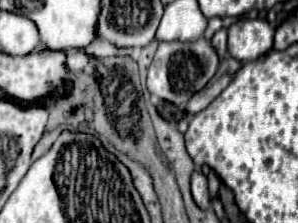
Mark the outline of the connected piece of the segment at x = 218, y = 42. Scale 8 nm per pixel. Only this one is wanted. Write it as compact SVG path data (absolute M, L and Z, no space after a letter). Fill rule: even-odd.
M219 29L213 39L211 39L211 45L213 49L219 53L219 59L223 59L225 51L227 51L227 29Z

